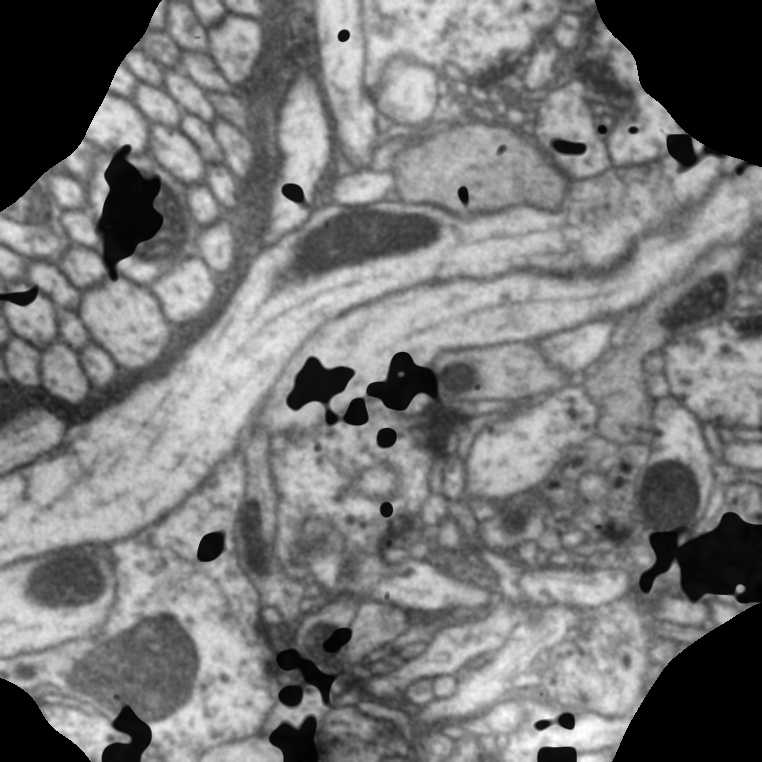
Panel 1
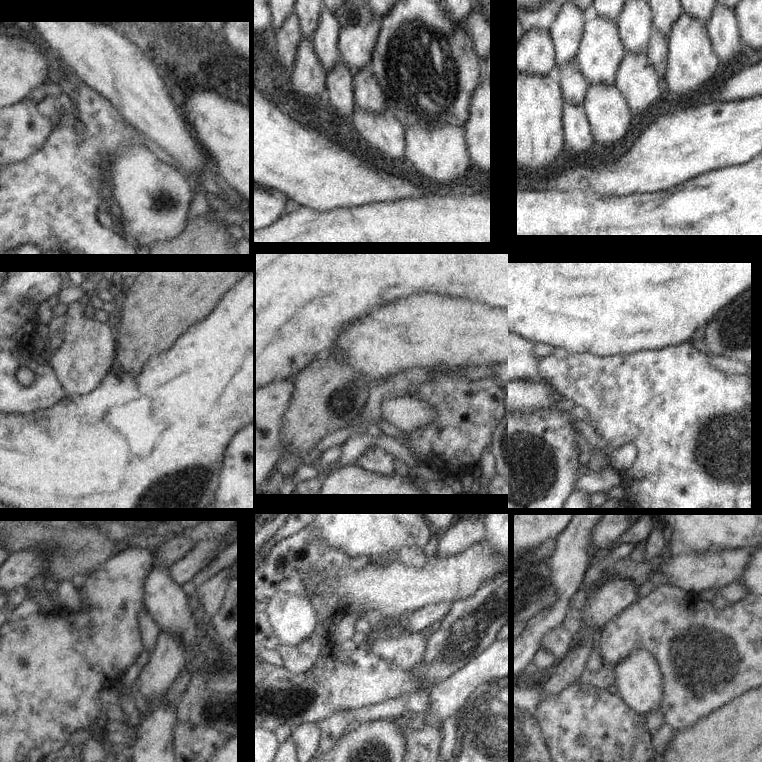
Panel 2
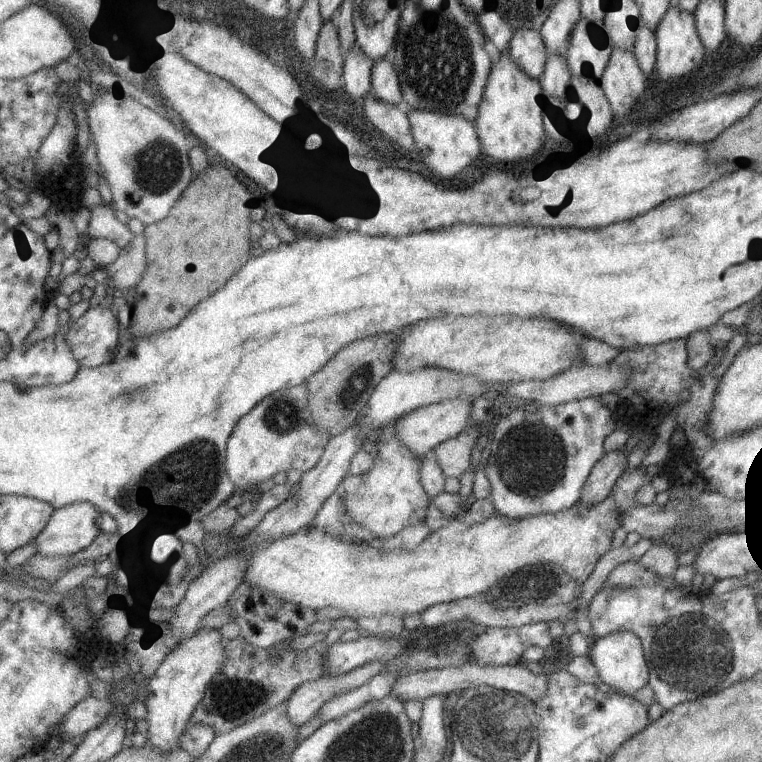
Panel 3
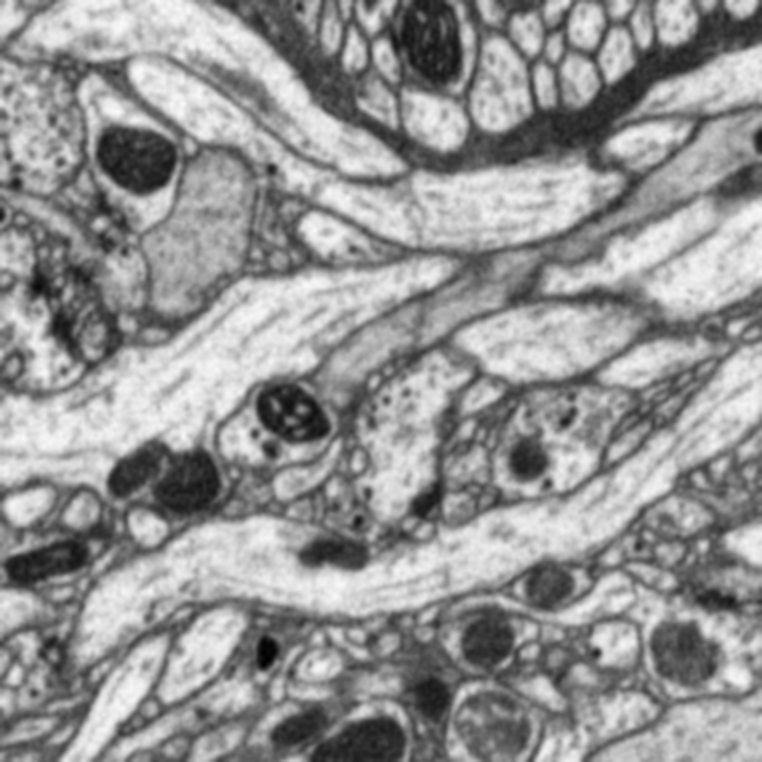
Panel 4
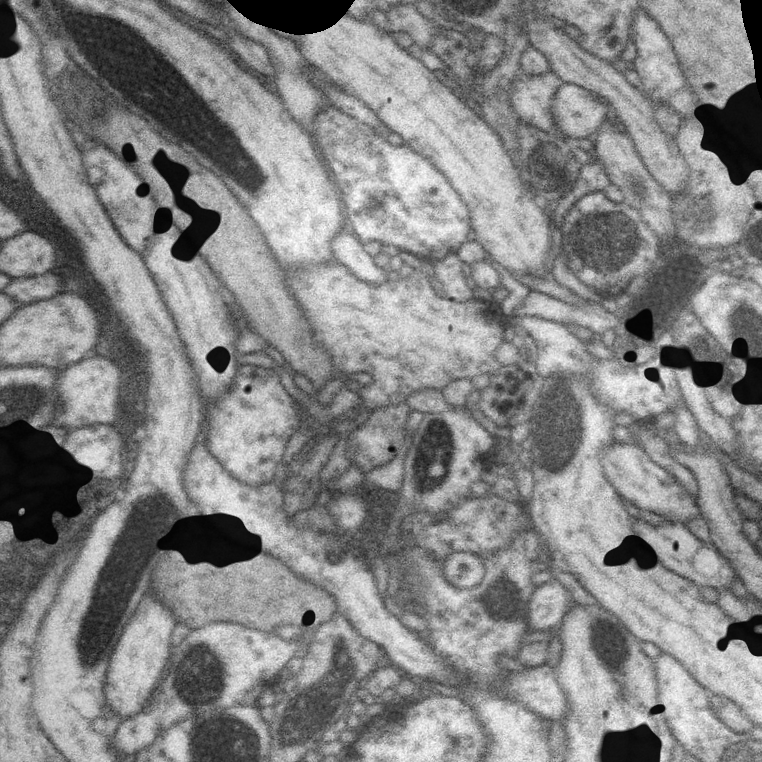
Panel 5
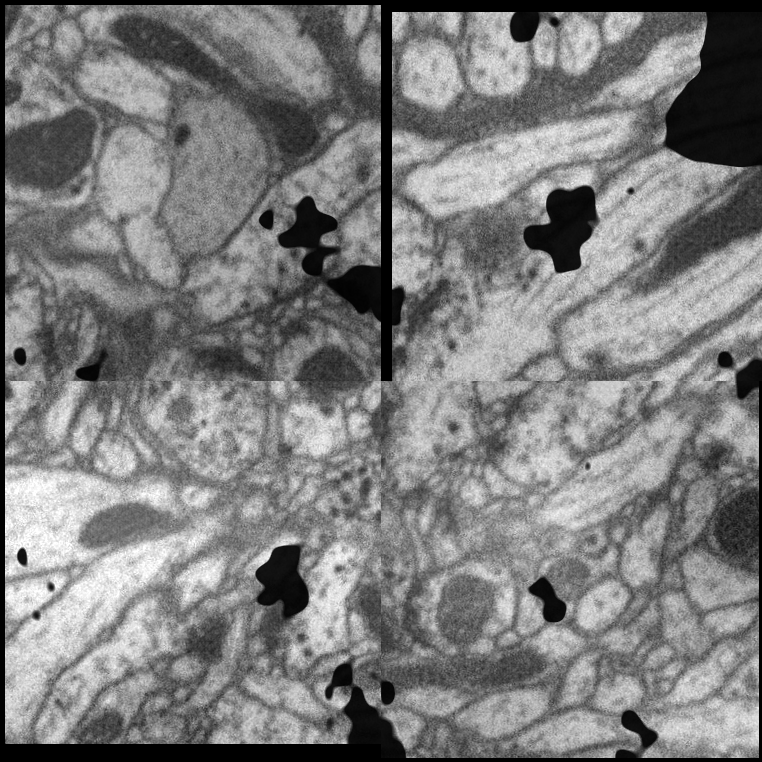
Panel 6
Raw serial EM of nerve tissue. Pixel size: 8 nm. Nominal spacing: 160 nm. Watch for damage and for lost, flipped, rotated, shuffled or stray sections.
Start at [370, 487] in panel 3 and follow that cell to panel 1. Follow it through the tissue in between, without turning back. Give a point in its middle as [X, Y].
[508, 457]

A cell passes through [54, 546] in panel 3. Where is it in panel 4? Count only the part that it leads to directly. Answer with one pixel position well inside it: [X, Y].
[81, 514]

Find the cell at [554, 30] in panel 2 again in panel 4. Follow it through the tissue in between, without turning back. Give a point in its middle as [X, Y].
[554, 8]

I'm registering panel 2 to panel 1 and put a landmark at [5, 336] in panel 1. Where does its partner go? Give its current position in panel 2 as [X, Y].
[633, 73]

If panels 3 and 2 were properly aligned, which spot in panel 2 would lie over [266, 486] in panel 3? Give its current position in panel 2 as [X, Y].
[268, 472]

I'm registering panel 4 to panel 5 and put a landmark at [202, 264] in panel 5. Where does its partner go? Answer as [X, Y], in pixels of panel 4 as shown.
[530, 228]

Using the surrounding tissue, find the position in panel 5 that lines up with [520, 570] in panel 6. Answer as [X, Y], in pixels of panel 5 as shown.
[544, 205]

